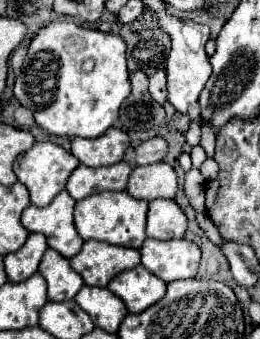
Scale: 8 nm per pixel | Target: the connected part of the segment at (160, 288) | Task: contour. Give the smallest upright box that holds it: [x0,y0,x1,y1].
[107,264,167,314]

